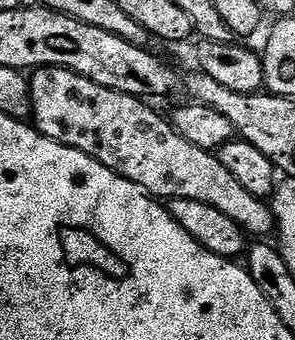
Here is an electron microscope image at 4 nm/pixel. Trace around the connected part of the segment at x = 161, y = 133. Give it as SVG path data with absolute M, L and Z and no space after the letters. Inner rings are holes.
M39 67L29 76L32 123L44 137L91 155L100 165L140 185L159 201L191 199L220 209L240 225L247 236L275 234L271 204L257 199L224 165L217 154L184 141L169 118L161 119L149 102L116 89L104 89L75 71L63 67Z

